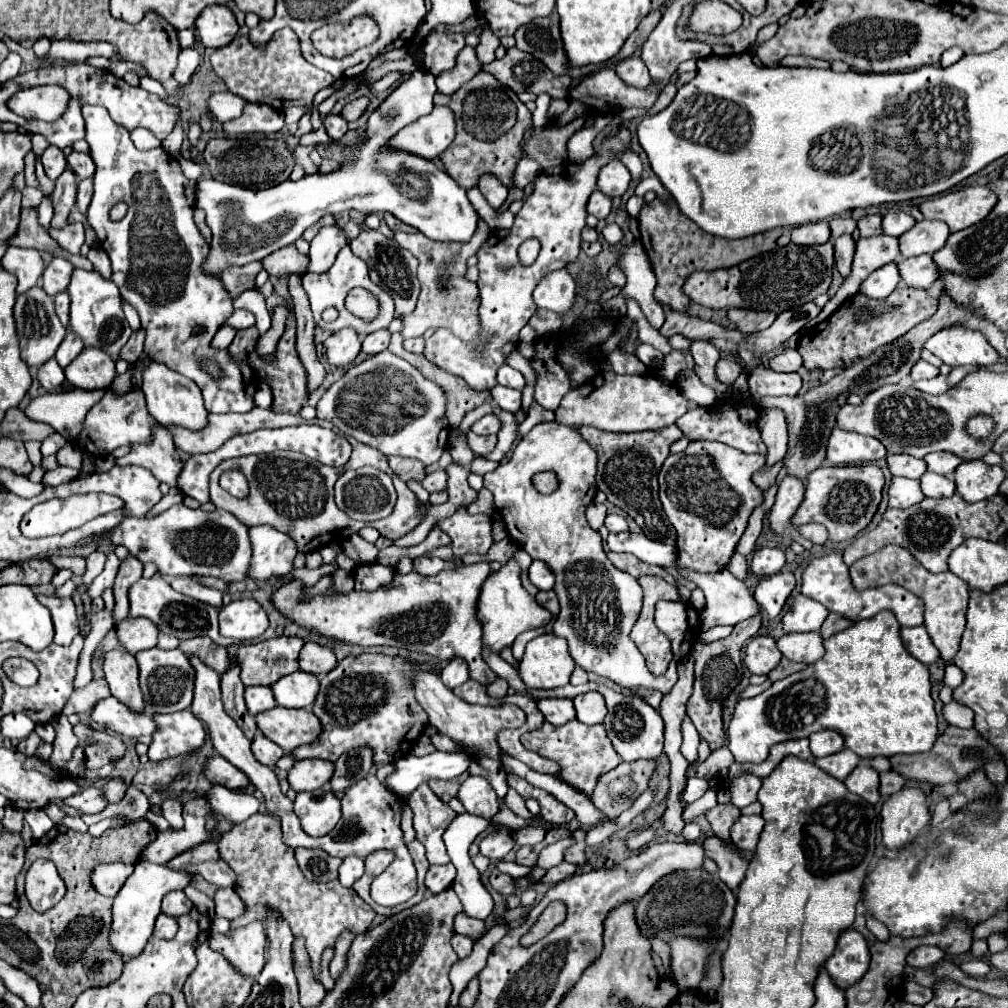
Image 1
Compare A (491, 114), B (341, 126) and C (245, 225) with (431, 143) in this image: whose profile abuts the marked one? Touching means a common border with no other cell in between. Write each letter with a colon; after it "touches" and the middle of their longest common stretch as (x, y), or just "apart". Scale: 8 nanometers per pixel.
A: touches (455, 125)
B: apart
C: touches (403, 128)

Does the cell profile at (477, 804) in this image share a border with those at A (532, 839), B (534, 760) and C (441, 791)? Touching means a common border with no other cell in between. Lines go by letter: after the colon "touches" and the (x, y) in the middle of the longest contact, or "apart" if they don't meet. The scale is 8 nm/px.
A: apart
B: apart
C: touches (461, 784)

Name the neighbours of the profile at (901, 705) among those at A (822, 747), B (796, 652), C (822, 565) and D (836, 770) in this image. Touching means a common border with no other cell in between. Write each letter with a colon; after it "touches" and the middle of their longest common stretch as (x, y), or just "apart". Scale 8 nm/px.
A: touches (832, 730)
B: touches (821, 656)
C: touches (879, 612)
D: touches (854, 752)

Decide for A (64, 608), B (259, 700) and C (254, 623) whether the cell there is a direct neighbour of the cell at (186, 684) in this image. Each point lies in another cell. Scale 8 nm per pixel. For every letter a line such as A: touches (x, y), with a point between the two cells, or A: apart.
A: apart
B: apart
C: apart

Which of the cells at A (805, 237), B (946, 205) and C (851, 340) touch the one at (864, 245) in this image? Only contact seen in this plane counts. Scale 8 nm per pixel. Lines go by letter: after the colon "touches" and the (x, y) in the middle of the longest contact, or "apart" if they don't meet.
A: apart
B: apart
C: touches (831, 314)

